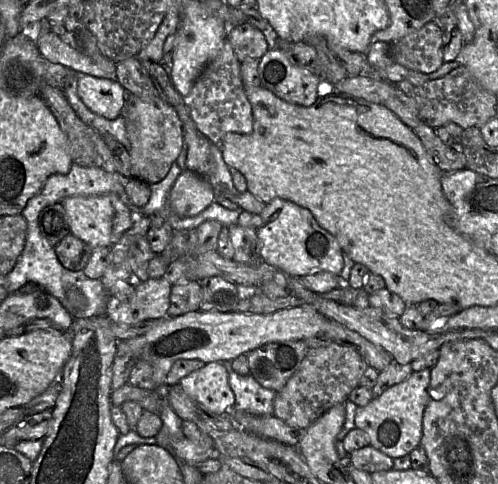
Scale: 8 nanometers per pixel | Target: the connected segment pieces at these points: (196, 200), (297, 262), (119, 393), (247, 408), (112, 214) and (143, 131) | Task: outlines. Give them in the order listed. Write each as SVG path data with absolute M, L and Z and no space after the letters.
M184 170L169 193L168 208L179 217L192 217L215 201L211 184L198 174Z
M275 198L260 213L261 224L256 229L262 260L288 276L302 277L317 272L339 275L344 260L337 239L322 228L306 208L284 198Z
M126 383L111 392L110 401L114 406L121 406L126 401L133 401L139 404L143 410L159 414L167 397L164 386L158 389L143 389Z
M224 362L229 378L229 385L235 395L234 410L251 415L273 414L276 392L262 386L251 374L237 374L231 362Z
M115 193L94 196L71 196L61 201L70 226L71 233L85 242L92 249L98 247L112 247L134 225L135 216L128 203L123 202Z
M126 92L122 111L127 137L131 144L130 161L132 177L147 184L162 181L176 162L184 145L183 123L175 109L157 96L152 101Z

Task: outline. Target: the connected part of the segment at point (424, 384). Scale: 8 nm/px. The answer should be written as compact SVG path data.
M429 368L413 371L406 380L374 397L367 405L358 407L355 426L368 434L371 446L391 458L399 458L408 455L420 445L430 376Z

